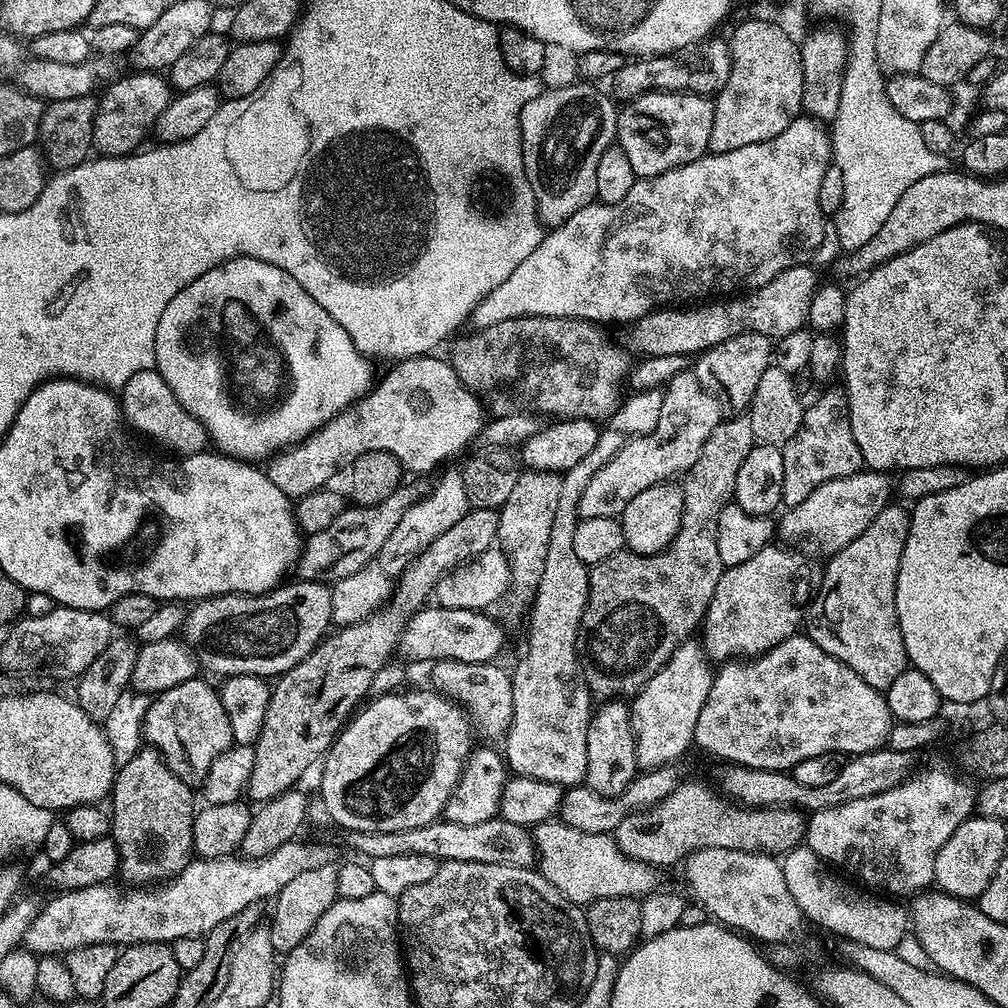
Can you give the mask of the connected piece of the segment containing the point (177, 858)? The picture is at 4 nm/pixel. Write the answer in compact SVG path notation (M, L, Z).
M151 746L141 747L139 752L134 754L134 758L130 758L130 762L119 765L116 770L116 777L112 782L112 791L110 793L110 815L112 817L112 831L110 839L116 843L116 850L120 864L118 867L119 879L124 879L128 886L152 886L157 882L167 881L169 878L175 878L187 864L191 864L194 859L192 850L192 827L194 826L194 818L197 809L192 808L192 792L193 789L186 782L182 782L182 778L178 778L172 771L168 769L168 763L160 757L160 753Z

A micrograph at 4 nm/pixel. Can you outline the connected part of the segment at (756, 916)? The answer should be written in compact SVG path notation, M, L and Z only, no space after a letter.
M704 847L691 852L682 864L695 901L721 925L763 943L781 943L804 917L786 886L781 863L769 853Z

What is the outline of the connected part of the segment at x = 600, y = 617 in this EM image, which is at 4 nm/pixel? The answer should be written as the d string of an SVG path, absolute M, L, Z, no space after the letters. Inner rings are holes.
M736 414L721 419L720 424L714 426L710 438L706 438L706 446L702 446L702 454L698 454L694 466L683 473L682 522L668 547L652 556L621 550L591 565L588 601L580 619L580 639L576 642L576 650L582 683L597 701L635 697L644 684L658 674L676 648L692 636L691 632L701 627L710 598L714 598L714 590L718 587L718 578L722 578L725 570L722 558L718 558L718 514L733 503L738 470L756 443L747 415Z

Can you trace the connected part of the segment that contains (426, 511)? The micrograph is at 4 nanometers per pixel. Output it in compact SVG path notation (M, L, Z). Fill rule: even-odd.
M459 471L448 472L440 482L428 493L421 497L419 502L410 506L406 514L402 514L402 522L394 526L390 538L386 538L386 546L382 546L378 563L382 570L391 578L399 578L404 571L426 550L436 538L441 537L450 526L461 521L462 516L469 511L466 489Z

